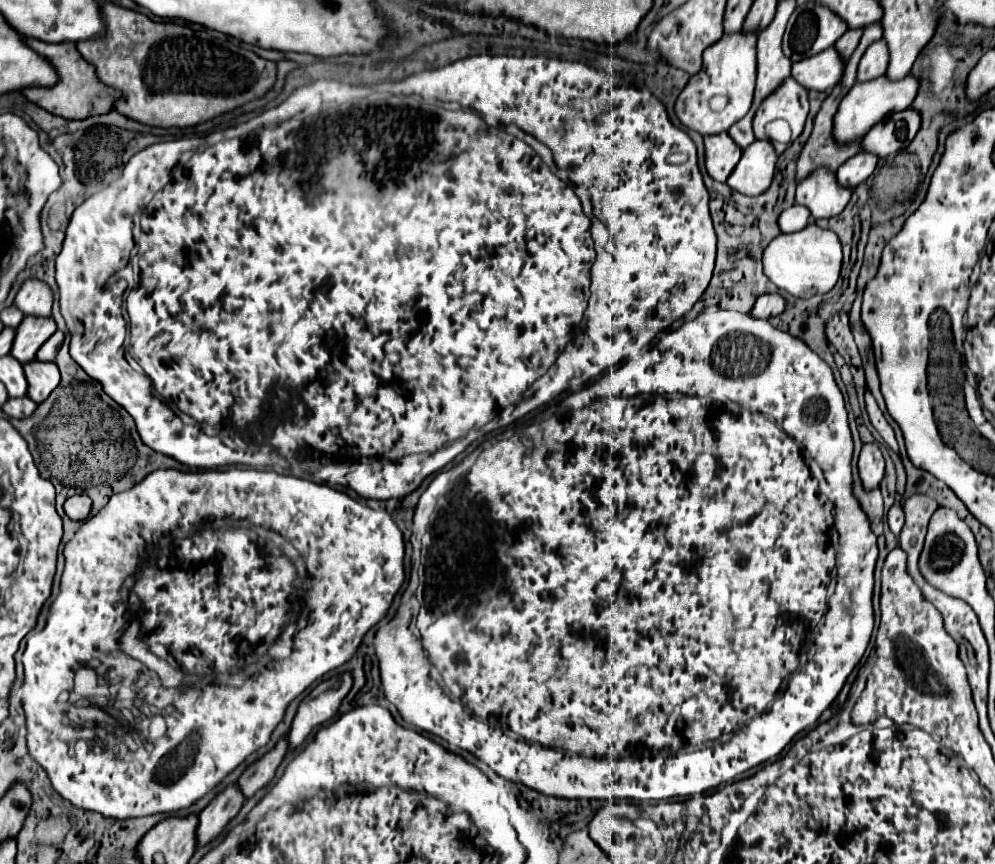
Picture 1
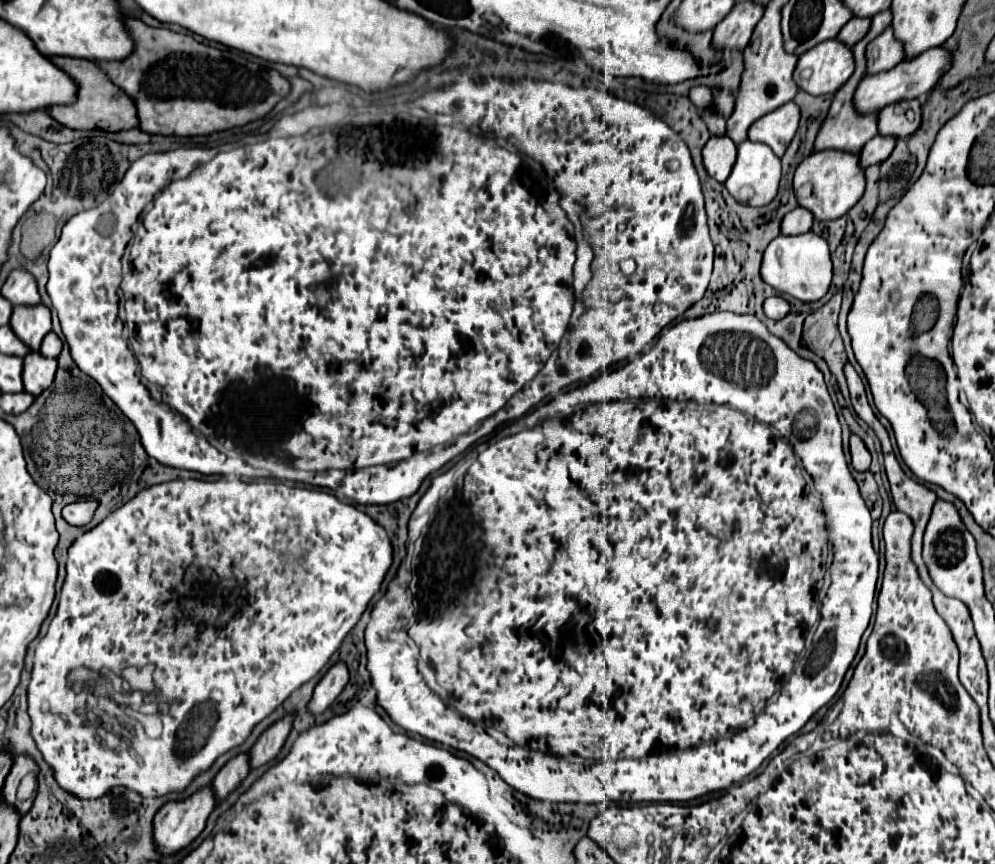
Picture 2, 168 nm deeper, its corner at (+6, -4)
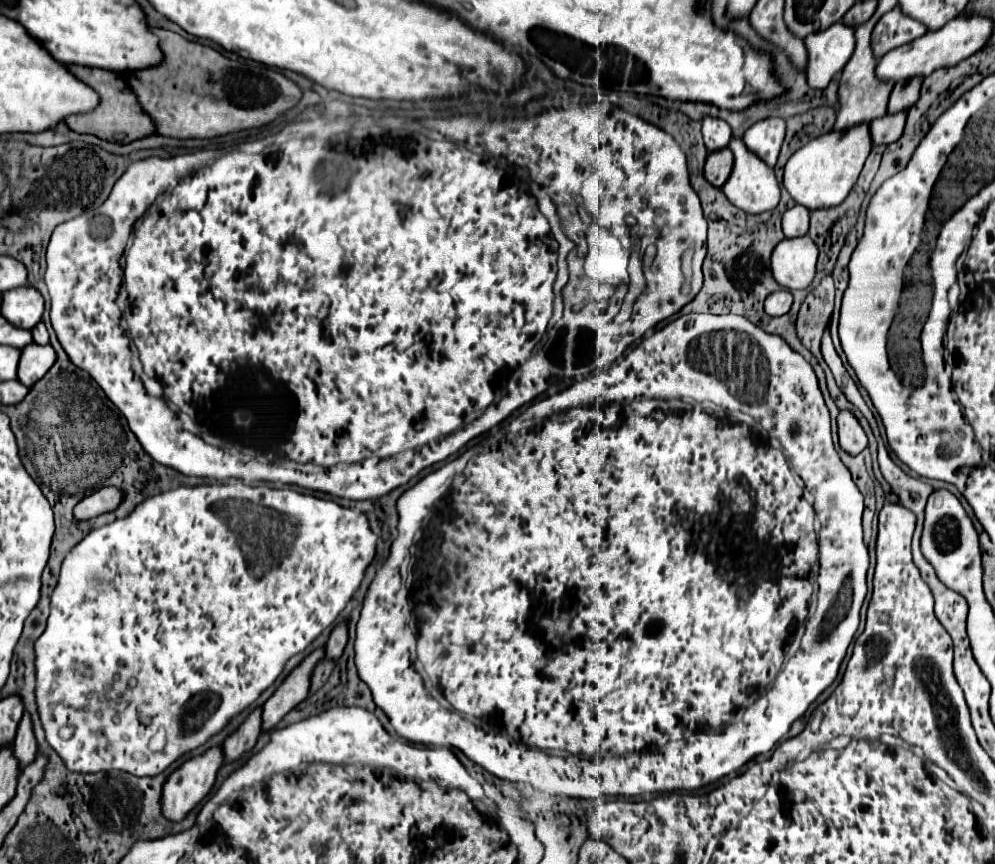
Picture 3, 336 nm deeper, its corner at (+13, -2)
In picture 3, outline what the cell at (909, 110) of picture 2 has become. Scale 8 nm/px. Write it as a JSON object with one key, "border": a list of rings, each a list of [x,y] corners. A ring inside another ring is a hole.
{"border":[[[912,79],[912,83],[896,83],[896,87],[890,93],[888,113],[894,115],[898,111],[908,111],[918,101],[920,85],[922,85],[922,79]]]}

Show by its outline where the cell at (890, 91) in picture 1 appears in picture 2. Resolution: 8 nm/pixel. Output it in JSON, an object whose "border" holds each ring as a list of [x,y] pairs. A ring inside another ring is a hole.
{"border":[[[929,49],[927,53],[919,53],[915,61],[901,61],[885,73],[865,75],[855,91],[855,107],[861,113],[869,113],[875,109],[883,109],[885,105],[897,103],[901,99],[917,99],[921,95],[927,95],[935,87],[939,77],[943,77],[943,73],[947,73],[947,49]]]}

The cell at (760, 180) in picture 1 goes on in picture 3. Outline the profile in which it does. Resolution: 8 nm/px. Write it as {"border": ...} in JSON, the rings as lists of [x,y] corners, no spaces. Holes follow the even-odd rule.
{"border":[[[732,135],[728,147],[734,153],[734,169],[732,169],[728,181],[722,187],[724,195],[730,199],[730,203],[734,203],[736,207],[740,207],[740,209],[744,209],[748,213],[762,213],[762,211],[774,209],[776,203],[780,201],[780,187],[778,187],[774,169],[768,167],[762,159],[756,159],[756,153],[748,151],[742,137]]]}

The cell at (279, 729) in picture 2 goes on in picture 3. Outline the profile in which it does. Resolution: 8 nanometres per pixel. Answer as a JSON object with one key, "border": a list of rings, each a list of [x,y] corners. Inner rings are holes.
{"border":[[[318,649],[312,655],[308,655],[286,677],[286,681],[274,691],[274,695],[264,703],[264,707],[262,707],[262,733],[268,733],[272,727],[276,727],[288,711],[292,711],[300,701],[304,701],[308,697],[310,673],[312,673],[316,661],[322,657],[324,657],[324,649]]]}

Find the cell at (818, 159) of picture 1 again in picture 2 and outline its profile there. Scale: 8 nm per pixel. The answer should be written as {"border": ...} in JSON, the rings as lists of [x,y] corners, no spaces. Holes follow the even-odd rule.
{"border":[[[883,11],[883,13],[877,13],[873,17],[873,23],[871,23],[871,29],[869,33],[857,43],[853,45],[853,55],[855,55],[855,73],[849,77],[849,81],[835,93],[833,97],[833,103],[831,103],[831,109],[829,109],[829,115],[827,119],[823,121],[823,127],[817,135],[817,141],[815,141],[815,151],[819,149],[849,149],[849,151],[859,151],[863,149],[863,145],[877,135],[877,117],[879,113],[855,113],[855,105],[853,105],[853,95],[855,95],[855,89],[859,85],[859,81],[865,77],[865,47],[869,41],[873,41],[877,35],[883,33],[883,29],[891,25],[891,11]]]}

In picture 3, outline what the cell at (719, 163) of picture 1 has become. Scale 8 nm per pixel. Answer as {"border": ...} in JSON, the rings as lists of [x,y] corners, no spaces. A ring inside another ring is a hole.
{"border":[[[728,147],[708,153],[706,165],[704,165],[704,177],[714,187],[722,187],[730,175],[730,171],[732,171],[732,151]]]}

